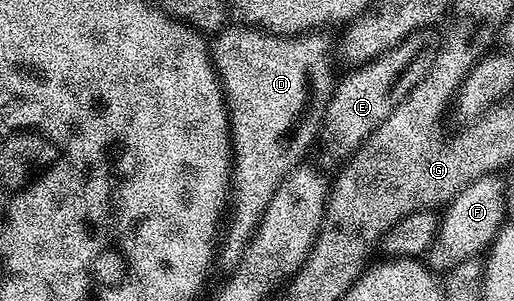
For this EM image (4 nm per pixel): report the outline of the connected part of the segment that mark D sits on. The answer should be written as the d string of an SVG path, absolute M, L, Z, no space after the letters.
M246 23L228 24L210 42L211 62L219 76L219 86L223 88L223 98L227 104L227 120L231 126L231 187L229 190L229 216L221 233L221 244L217 257L227 267L239 264L248 243L255 235L259 221L273 199L273 191L304 160L303 157L316 144L323 124L323 113L331 90L337 84L337 77L331 72L337 66L337 45L327 31L301 33L294 37L281 37L278 33L266 33Z

